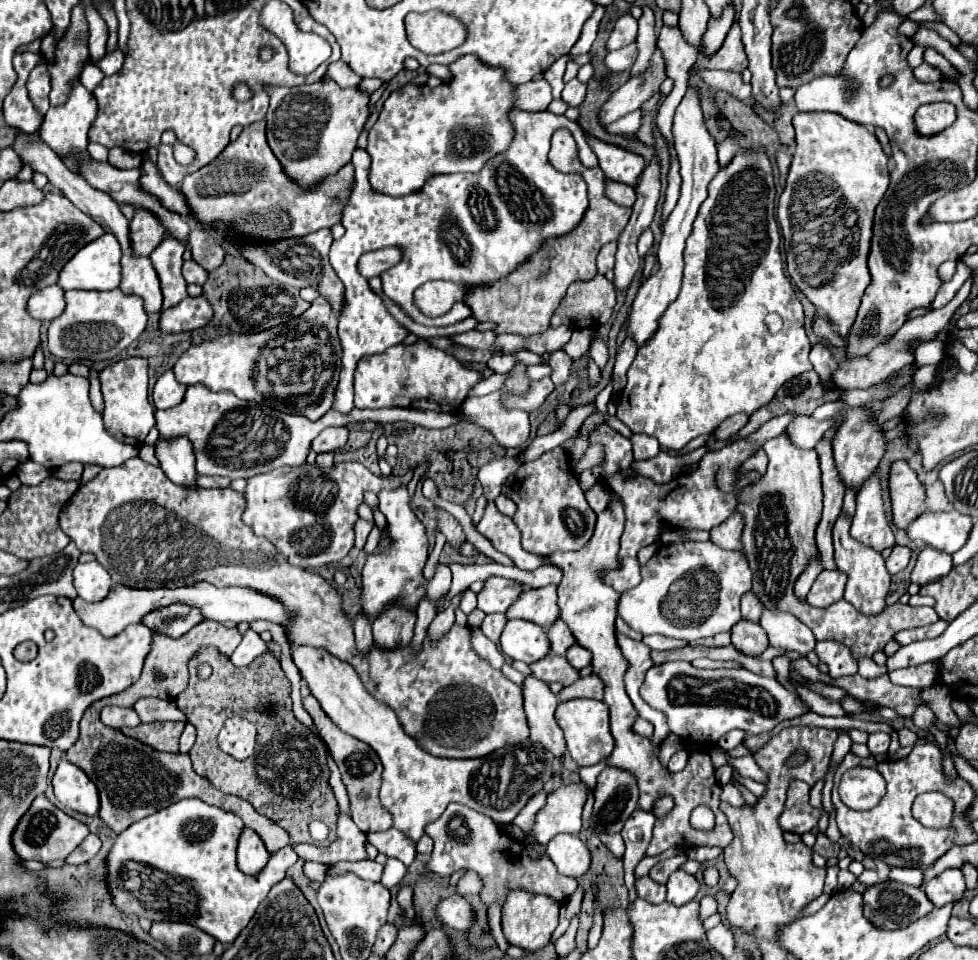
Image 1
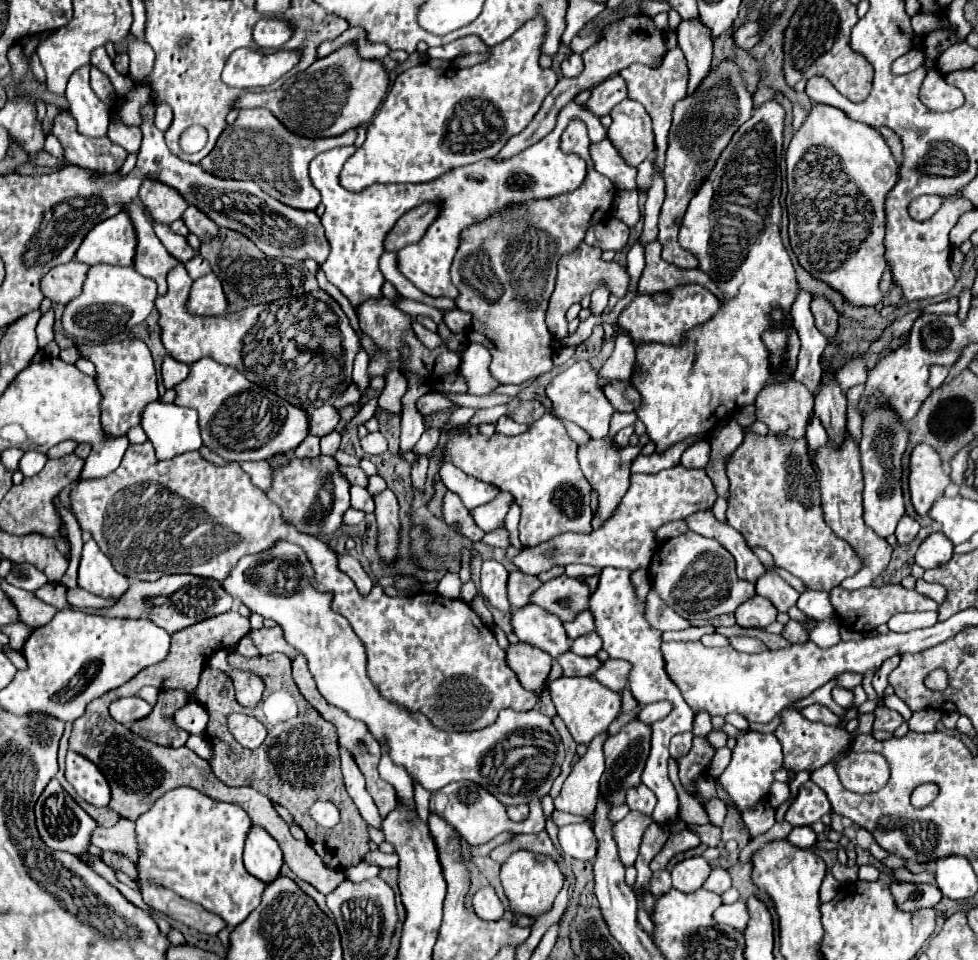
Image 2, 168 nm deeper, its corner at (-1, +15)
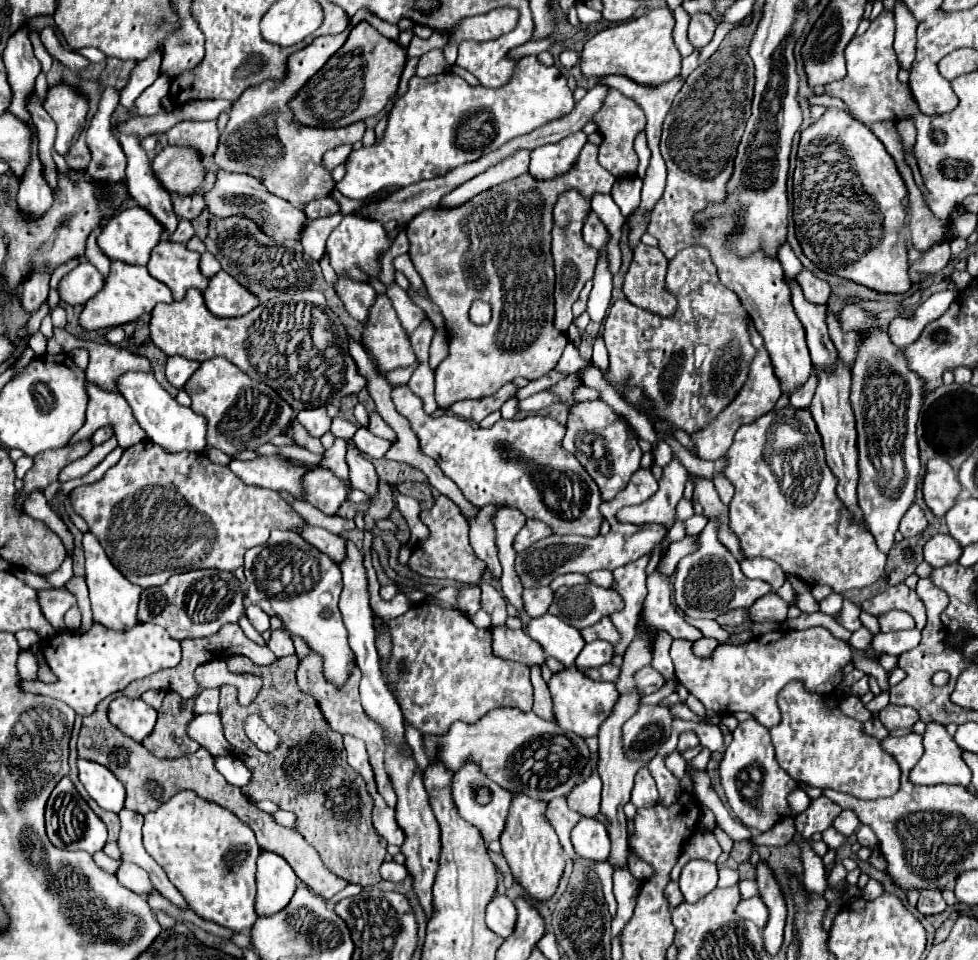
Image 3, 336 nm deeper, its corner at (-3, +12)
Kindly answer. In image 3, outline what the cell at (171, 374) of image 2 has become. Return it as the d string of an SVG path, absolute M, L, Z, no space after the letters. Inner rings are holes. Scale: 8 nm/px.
M168 357L168 363L166 363L166 377L168 381L182 389L184 383L192 377L192 373L200 367L198 361L188 361L184 357Z

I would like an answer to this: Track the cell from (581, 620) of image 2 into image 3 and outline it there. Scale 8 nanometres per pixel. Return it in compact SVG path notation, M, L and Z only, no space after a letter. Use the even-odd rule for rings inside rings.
M606 617L606 619L600 619L596 625L582 629L582 637L584 637L586 643L596 641L596 639L602 639L602 641L608 641L608 643L614 645L614 643L618 643L618 629L616 629L614 623Z

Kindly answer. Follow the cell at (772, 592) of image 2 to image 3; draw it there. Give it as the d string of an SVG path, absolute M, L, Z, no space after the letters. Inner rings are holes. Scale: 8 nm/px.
M744 557L740 561L740 569L750 579L754 577L754 579L762 579L762 581L770 583L772 591L776 591L786 579L784 571L774 561L766 559L766 557Z

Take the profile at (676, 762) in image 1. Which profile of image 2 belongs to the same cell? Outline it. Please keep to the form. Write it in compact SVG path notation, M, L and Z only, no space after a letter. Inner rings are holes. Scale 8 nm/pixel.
M682 732L682 734L676 734L672 740L670 740L670 756L672 758L680 758L680 756L686 756L692 748L692 732Z

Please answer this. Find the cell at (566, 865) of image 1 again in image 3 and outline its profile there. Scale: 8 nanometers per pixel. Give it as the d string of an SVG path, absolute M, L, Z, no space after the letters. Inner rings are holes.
M582 819L572 829L572 843L574 843L574 849L580 857L586 857L592 861L606 861L610 857L610 837L606 835L606 827L596 819Z

